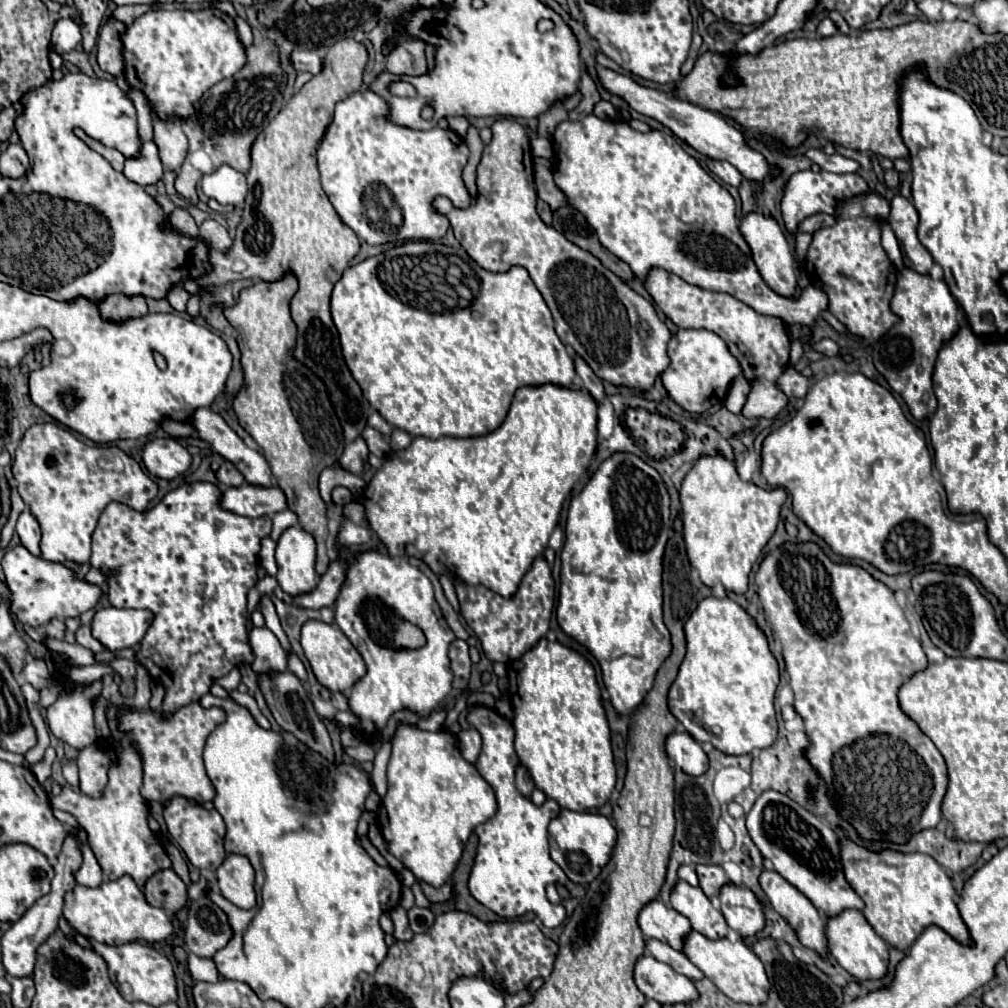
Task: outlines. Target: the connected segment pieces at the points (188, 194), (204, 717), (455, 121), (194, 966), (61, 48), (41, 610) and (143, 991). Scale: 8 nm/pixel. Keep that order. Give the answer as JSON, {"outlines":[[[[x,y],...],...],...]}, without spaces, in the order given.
{"outlines":[[[[185,159],[181,171],[177,173],[177,183],[175,183],[175,187],[177,187],[177,191],[179,191],[185,199],[189,199],[191,203],[197,203],[195,185],[197,185],[197,181],[201,179],[201,175],[203,175],[203,173],[197,171],[197,169],[189,163],[189,159]]],[[[199,703],[181,707],[177,713],[163,717],[161,711],[131,711],[121,713],[119,729],[127,731],[131,741],[139,747],[143,755],[143,789],[141,795],[147,801],[165,803],[173,795],[183,795],[199,803],[211,801],[215,797],[215,787],[203,767],[203,747],[211,731],[225,721],[225,713],[219,707],[203,709]]],[[[454,116],[447,117],[447,121],[449,127],[455,131],[455,133],[459,133],[461,137],[467,133],[467,127],[469,127],[469,121],[467,121],[466,117]]],[[[189,953],[187,965],[189,965],[189,971],[191,971],[191,975],[193,975],[195,981],[209,981],[209,983],[215,983],[215,981],[217,981],[217,975],[215,975],[215,963],[213,963],[213,961],[199,959],[197,955]]],[[[59,19],[53,29],[53,51],[59,55],[65,55],[73,51],[81,43],[81,31],[79,23],[73,23],[71,19]]],[[[23,545],[7,551],[1,565],[7,577],[7,587],[13,593],[11,611],[23,625],[45,625],[49,619],[79,617],[83,611],[95,607],[101,597],[101,589],[97,585],[77,579],[73,571],[61,563],[33,557]]],[[[89,939],[91,947],[107,961],[109,965],[109,975],[111,979],[125,989],[125,997],[131,1001],[143,1001],[149,1003],[153,1007],[159,1007],[163,1003],[169,1001],[177,1001],[177,983],[175,983],[175,973],[173,973],[173,965],[171,961],[161,955],[159,951],[155,951],[153,947],[149,947],[147,943],[125,943],[125,945],[107,945],[107,943],[97,943],[95,939]]]]}

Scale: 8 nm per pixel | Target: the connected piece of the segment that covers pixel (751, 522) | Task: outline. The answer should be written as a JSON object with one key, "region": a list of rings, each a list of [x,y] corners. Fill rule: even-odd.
{"region":[[[721,455],[699,459],[683,479],[679,501],[683,507],[681,517],[687,557],[697,569],[703,585],[713,589],[721,583],[733,593],[747,591],[749,573],[777,529],[785,499],[785,489],[765,491],[755,483],[743,483],[733,461],[727,461]]]}

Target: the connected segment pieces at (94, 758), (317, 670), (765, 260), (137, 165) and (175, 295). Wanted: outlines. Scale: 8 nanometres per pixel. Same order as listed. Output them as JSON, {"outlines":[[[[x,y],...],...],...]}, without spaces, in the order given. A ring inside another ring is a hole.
{"outlines":[[[[89,745],[77,757],[79,787],[83,795],[101,797],[107,783],[107,767],[111,765],[109,753],[97,745]]],[[[307,621],[301,631],[301,645],[305,651],[305,657],[317,677],[317,681],[327,687],[329,691],[339,691],[345,693],[349,691],[363,675],[365,675],[365,663],[357,649],[349,643],[349,639],[339,631],[333,629],[331,625],[323,621]]],[[[749,213],[741,219],[741,233],[745,237],[745,241],[749,243],[751,251],[753,251],[753,259],[757,263],[757,269],[761,273],[761,277],[765,279],[765,283],[781,297],[793,297],[797,291],[797,275],[795,275],[795,267],[793,267],[793,255],[789,249],[789,243],[781,231],[781,227],[777,225],[775,219],[765,217],[761,213]]],[[[145,141],[141,147],[141,157],[127,159],[123,173],[127,179],[131,179],[139,185],[157,183],[163,177],[163,165],[157,155],[157,145],[153,141]]],[[[173,291],[167,295],[167,301],[171,303],[171,307],[175,311],[185,311],[185,305],[187,305],[187,299],[189,299],[189,293],[187,291]]]]}

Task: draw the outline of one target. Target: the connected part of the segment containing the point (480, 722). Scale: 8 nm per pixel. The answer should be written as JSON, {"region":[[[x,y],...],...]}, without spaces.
{"region":[[[485,705],[467,707],[467,713],[469,725],[475,727],[483,739],[483,749],[475,763],[475,769],[493,787],[499,805],[497,813],[475,829],[479,847],[469,877],[469,891],[479,903],[495,911],[499,917],[511,919],[533,911],[545,927],[559,927],[565,919],[565,907],[549,903],[545,887],[549,883],[563,883],[573,897],[579,899],[585,895],[585,887],[571,883],[561,867],[549,857],[547,827],[549,821],[559,815],[561,807],[553,799],[547,799],[541,807],[537,807],[517,791],[515,769],[519,765],[519,759],[513,749],[515,731],[511,721],[499,715],[497,709]]]}

